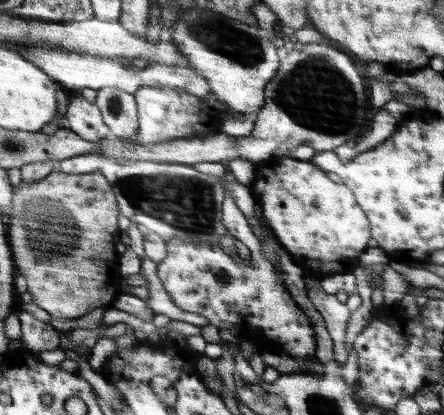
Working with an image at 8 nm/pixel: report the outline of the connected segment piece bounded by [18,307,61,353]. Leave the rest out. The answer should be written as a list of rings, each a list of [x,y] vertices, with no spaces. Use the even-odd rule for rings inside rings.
[[[21,307],[18,318],[22,324],[22,339],[24,349],[37,353],[44,350],[56,350],[60,348],[60,332],[53,328],[49,322],[37,320]]]

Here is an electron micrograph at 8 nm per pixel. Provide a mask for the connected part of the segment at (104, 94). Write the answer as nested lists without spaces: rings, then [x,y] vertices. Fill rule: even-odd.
[[[104,86],[97,91],[96,106],[101,111],[102,121],[120,140],[134,141],[138,131],[137,104],[134,94]]]

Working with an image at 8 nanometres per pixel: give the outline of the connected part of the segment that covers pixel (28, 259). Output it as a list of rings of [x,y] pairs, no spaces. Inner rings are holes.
[[[100,170],[96,172],[88,172],[88,174],[68,174],[66,172],[52,171],[44,181],[35,184],[19,185],[18,190],[13,192],[12,212],[8,218],[8,239],[11,240],[11,249],[14,253],[16,267],[20,268],[20,274],[24,275],[27,284],[27,290],[32,294],[32,303],[44,309],[52,318],[63,320],[84,320],[84,316],[92,316],[92,312],[96,312],[96,308],[106,308],[116,304],[116,300],[120,300],[120,294],[126,292],[126,282],[124,274],[120,272],[120,235],[124,232],[124,228],[120,228],[120,205],[119,199],[116,197],[116,184],[111,184],[104,177]]]

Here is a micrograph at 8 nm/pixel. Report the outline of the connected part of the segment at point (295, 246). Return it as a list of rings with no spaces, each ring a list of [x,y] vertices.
[[[292,157],[258,161],[250,186],[275,239],[292,256],[294,264],[321,277],[353,273],[358,256],[368,247],[371,225],[354,194],[344,184],[332,182],[311,160]]]

